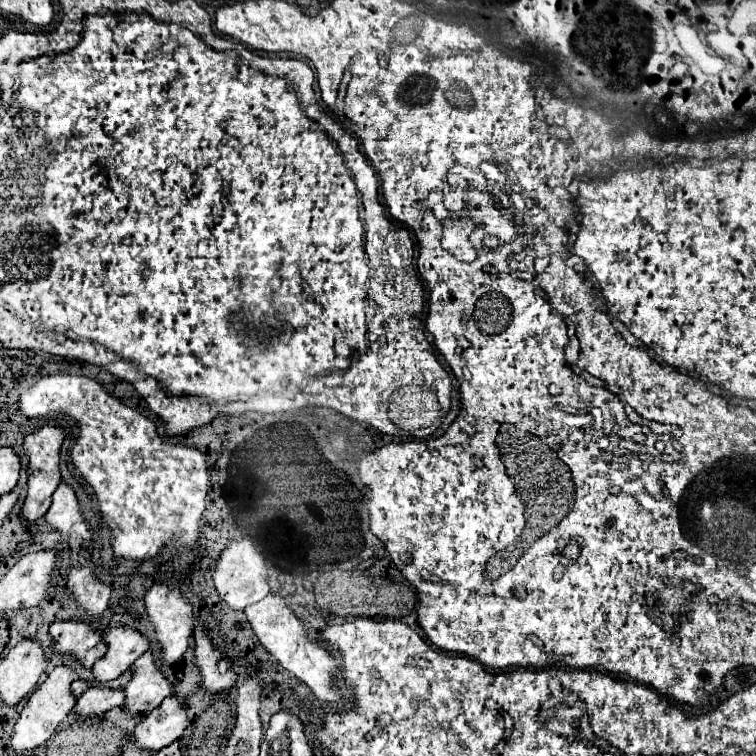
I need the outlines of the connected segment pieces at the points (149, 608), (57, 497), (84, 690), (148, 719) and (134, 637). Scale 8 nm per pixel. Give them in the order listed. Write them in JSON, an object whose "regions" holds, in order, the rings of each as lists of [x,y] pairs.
{"regions":[[[[153,585],[145,595],[145,611],[149,623],[157,633],[157,645],[161,647],[159,661],[163,665],[177,665],[189,647],[189,637],[193,629],[193,607],[177,589],[167,589],[165,585]]],[[[61,483],[55,489],[51,507],[49,507],[49,511],[45,513],[43,519],[47,521],[47,525],[51,525],[57,531],[62,540],[67,539],[69,530],[73,525],[83,521],[77,497],[67,483]]],[[[75,681],[71,685],[71,691],[75,695],[73,715],[89,717],[89,719],[103,715],[105,711],[113,707],[121,707],[123,697],[125,697],[121,689],[113,691],[107,687],[93,687],[93,685],[87,685],[85,681]]],[[[167,697],[159,707],[145,713],[141,723],[135,725],[133,739],[141,751],[157,753],[177,741],[187,725],[189,721],[183,709],[183,701],[177,697]]],[[[113,627],[103,635],[107,651],[93,665],[93,675],[97,683],[107,683],[125,673],[137,657],[149,649],[149,641],[135,629]]]]}

